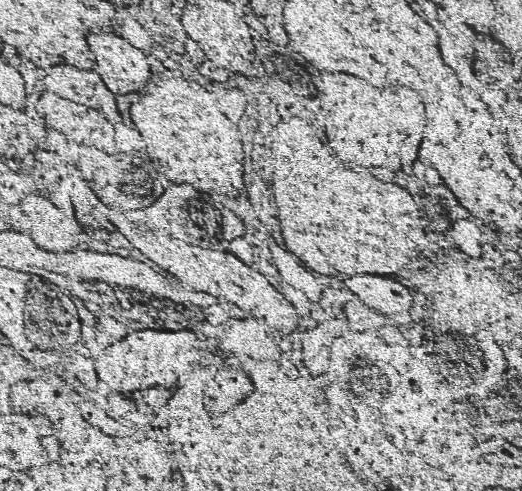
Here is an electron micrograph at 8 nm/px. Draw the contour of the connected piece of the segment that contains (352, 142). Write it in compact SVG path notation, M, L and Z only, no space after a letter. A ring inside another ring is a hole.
M319 72L317 98L325 116L325 134L335 154L345 162L377 168L411 166L419 156L419 144L427 124L421 96L403 88L403 96L395 98L391 88L373 88L369 82L347 72Z

